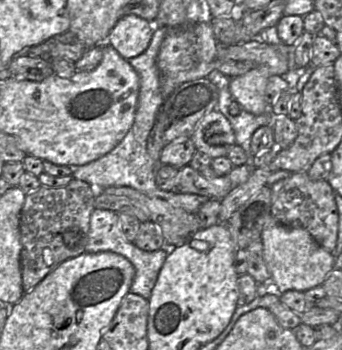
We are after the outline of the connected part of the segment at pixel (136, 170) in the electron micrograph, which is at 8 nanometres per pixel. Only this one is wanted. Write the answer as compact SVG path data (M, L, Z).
M154 26L154 34L148 48L139 56L128 60L140 78L140 90L134 123L126 136L119 144L106 155L90 163L80 166L70 166L72 176L82 180L90 186L125 186L134 188L149 197L157 197L168 201L174 207L181 208L189 213L195 213L209 198L197 194L181 194L161 190L155 183L157 164L147 151L147 139L156 121L164 98L161 90L161 75L157 66L157 56L160 46L173 27Z

